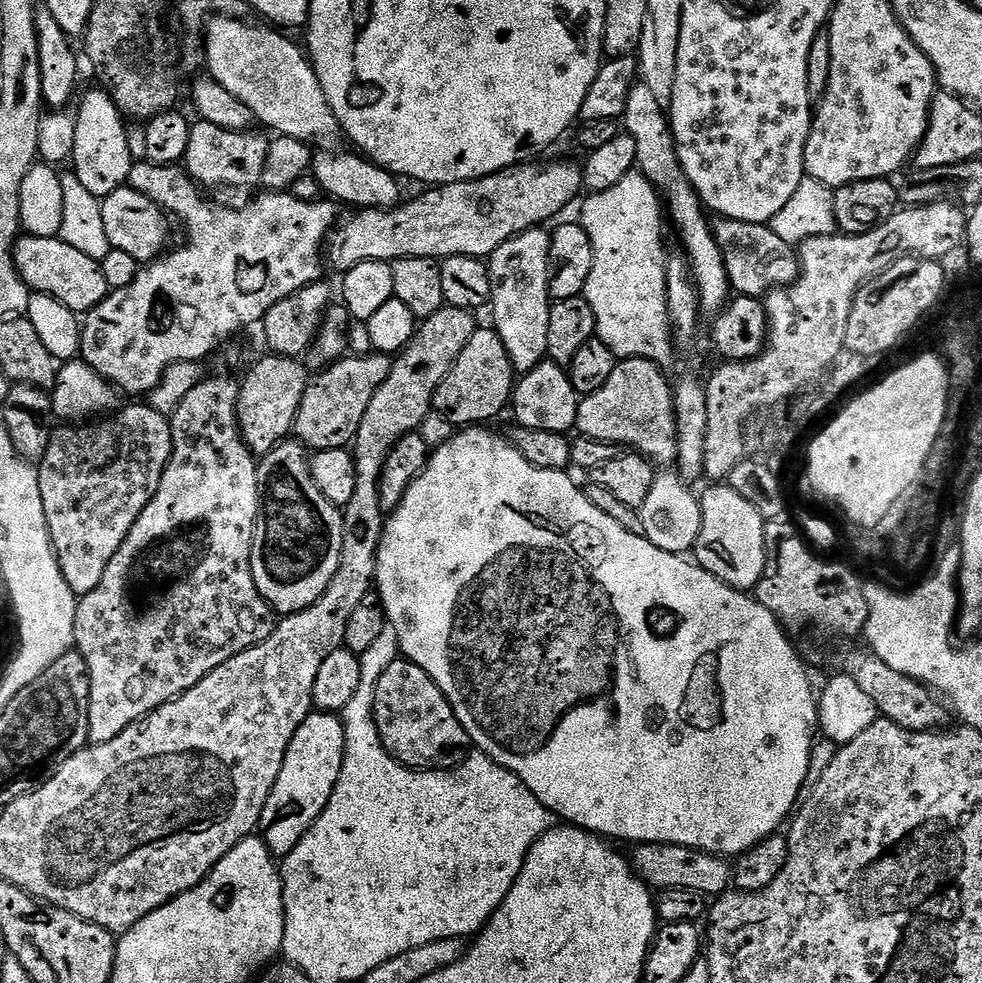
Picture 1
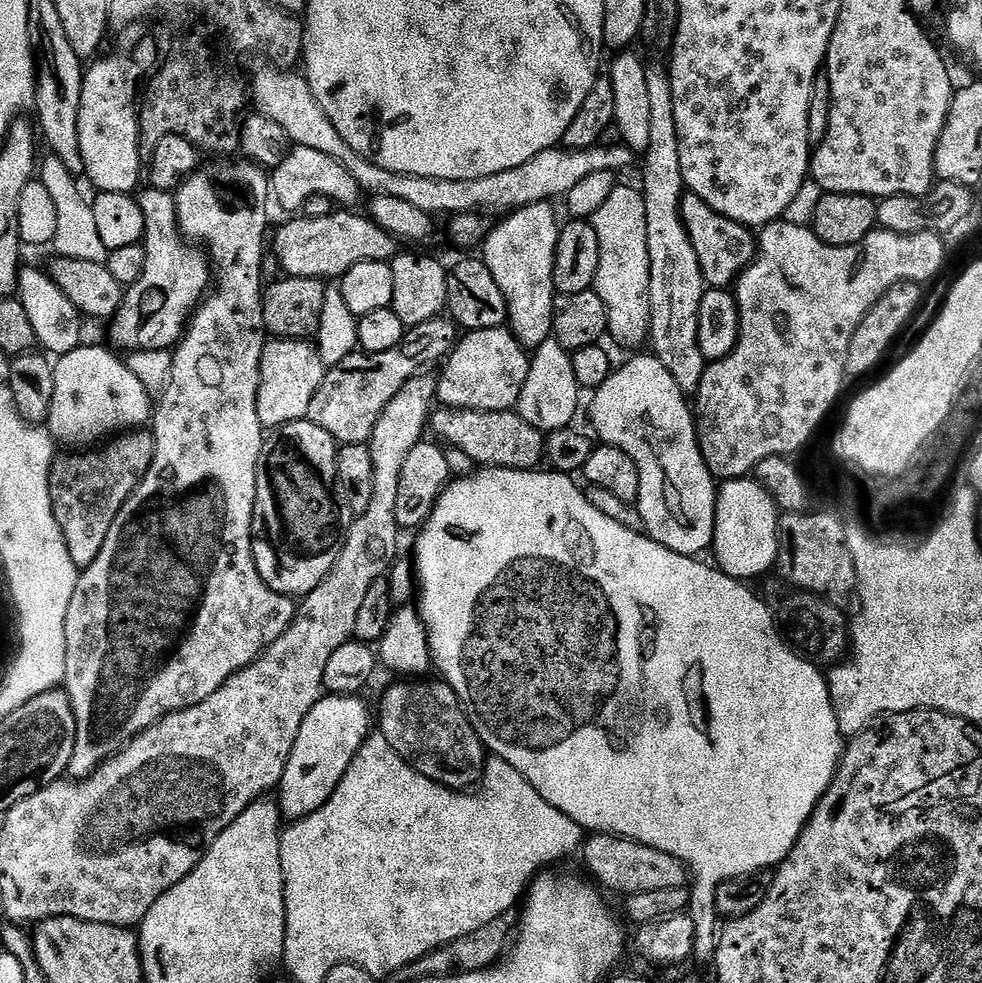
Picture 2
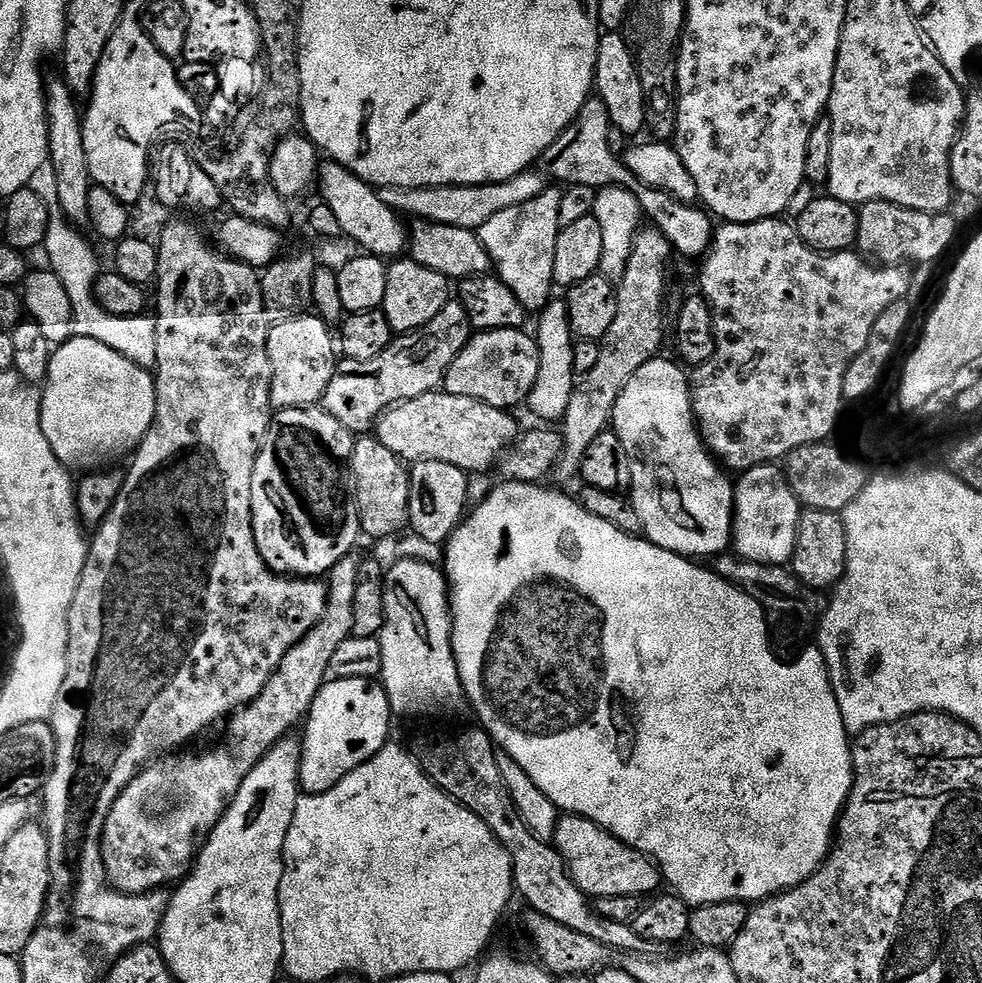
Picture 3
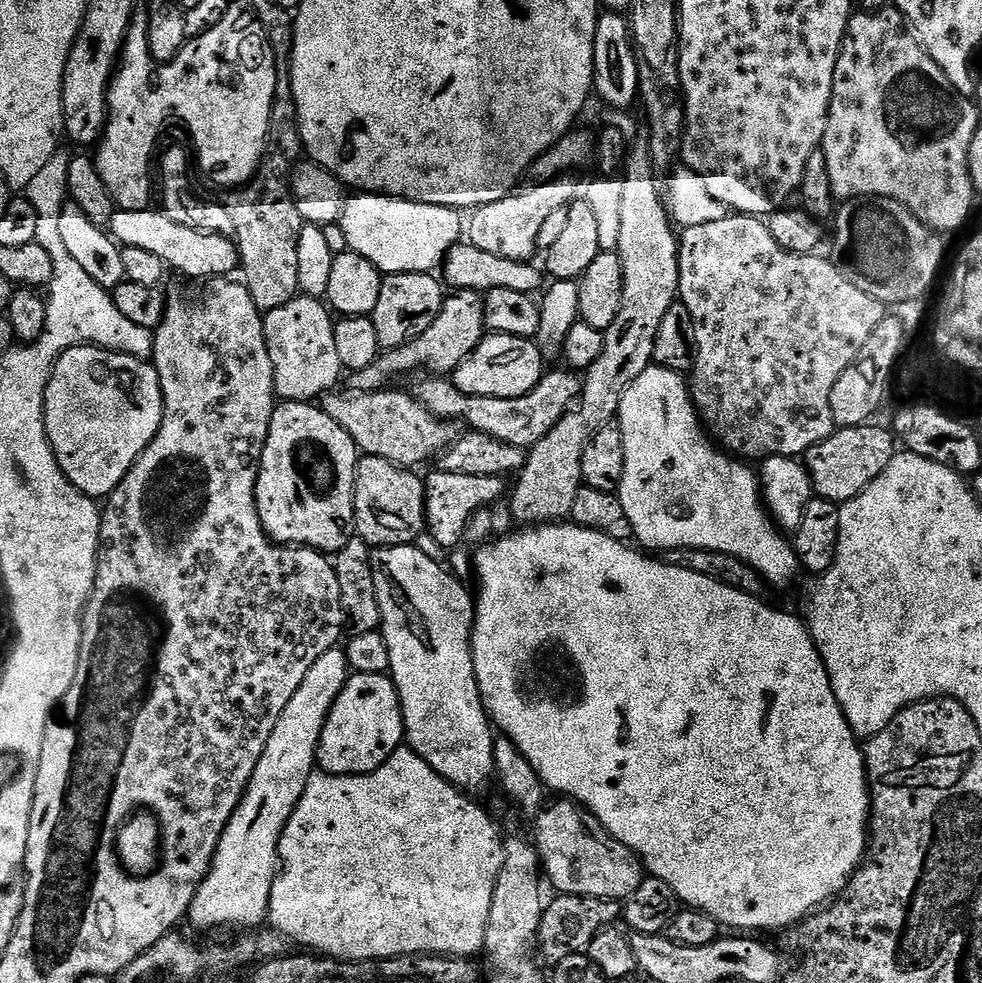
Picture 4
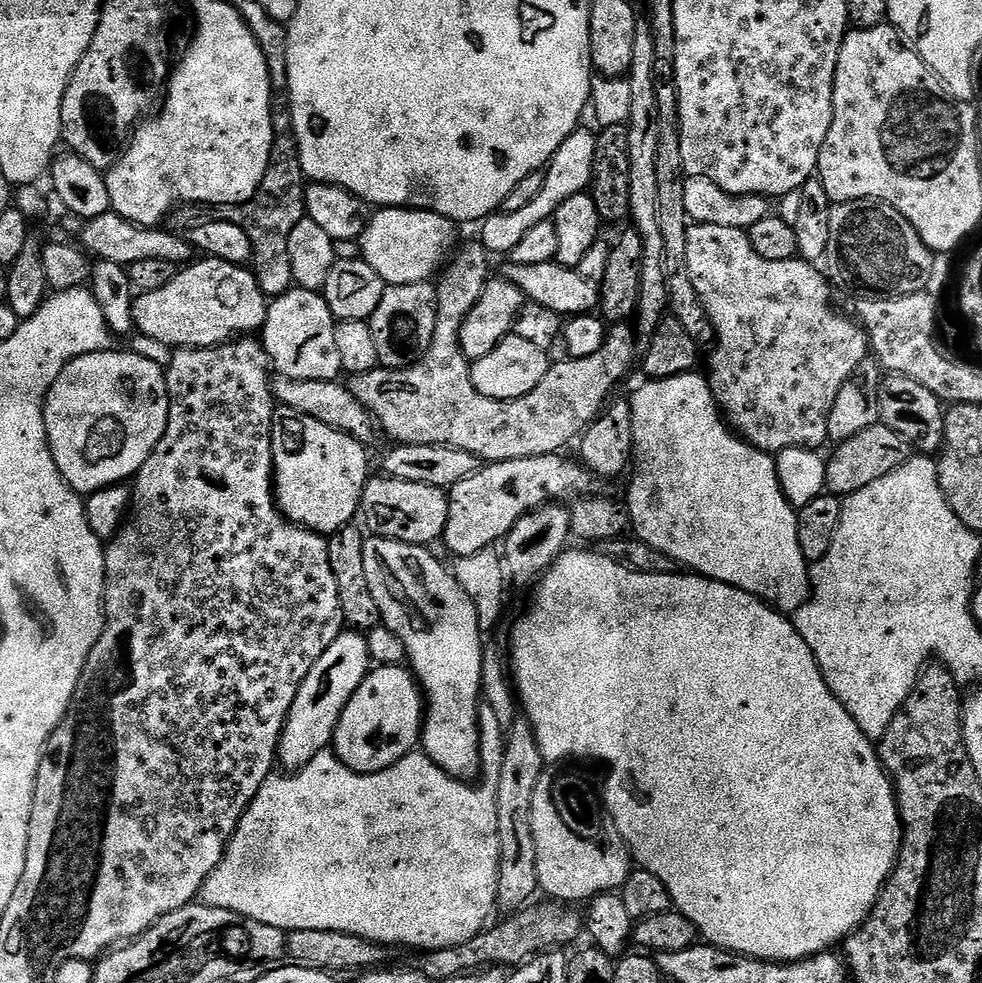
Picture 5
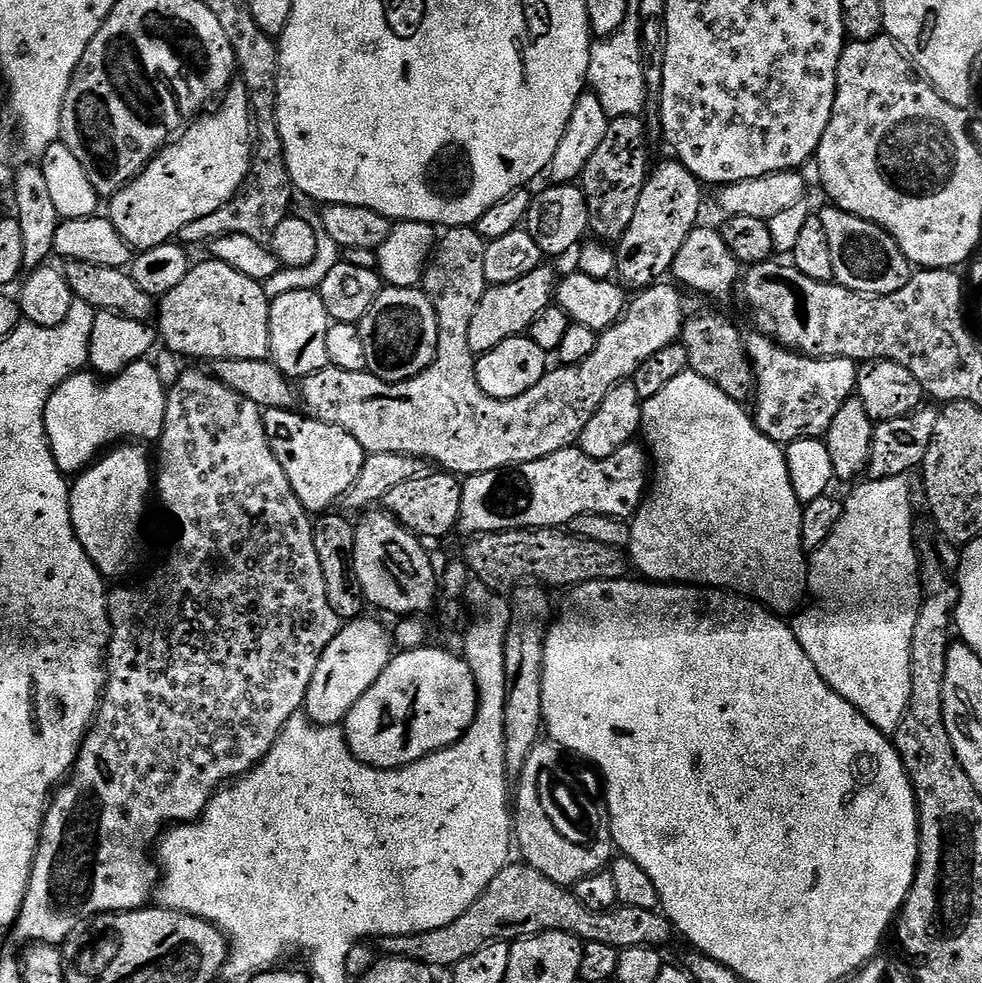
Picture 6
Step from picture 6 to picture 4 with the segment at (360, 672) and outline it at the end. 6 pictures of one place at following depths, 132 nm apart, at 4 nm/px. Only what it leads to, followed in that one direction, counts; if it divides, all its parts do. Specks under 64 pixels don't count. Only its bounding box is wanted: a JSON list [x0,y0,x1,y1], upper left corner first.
[187,647,349,930]

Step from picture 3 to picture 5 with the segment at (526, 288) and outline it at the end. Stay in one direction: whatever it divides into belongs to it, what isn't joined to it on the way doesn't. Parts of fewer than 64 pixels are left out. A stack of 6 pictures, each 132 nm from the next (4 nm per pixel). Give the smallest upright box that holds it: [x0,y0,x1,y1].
[479,131,597,254]

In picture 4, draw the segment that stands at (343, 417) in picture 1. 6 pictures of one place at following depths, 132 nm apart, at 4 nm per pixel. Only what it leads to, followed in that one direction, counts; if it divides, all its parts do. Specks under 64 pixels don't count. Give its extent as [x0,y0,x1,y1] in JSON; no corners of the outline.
[351,290,485,392]

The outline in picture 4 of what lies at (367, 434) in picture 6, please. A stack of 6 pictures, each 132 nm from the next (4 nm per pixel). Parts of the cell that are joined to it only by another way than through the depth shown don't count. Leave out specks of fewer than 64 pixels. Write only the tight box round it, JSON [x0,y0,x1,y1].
[414,371,582,450]

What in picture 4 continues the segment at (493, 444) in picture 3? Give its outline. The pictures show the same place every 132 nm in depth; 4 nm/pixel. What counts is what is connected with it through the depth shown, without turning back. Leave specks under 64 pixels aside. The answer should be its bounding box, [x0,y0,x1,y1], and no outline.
[322,390,457,469]

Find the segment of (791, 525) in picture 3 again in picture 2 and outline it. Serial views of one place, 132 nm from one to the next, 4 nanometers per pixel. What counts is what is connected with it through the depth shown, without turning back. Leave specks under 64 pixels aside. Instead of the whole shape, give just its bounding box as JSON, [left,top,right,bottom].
[710,478,780,582]

